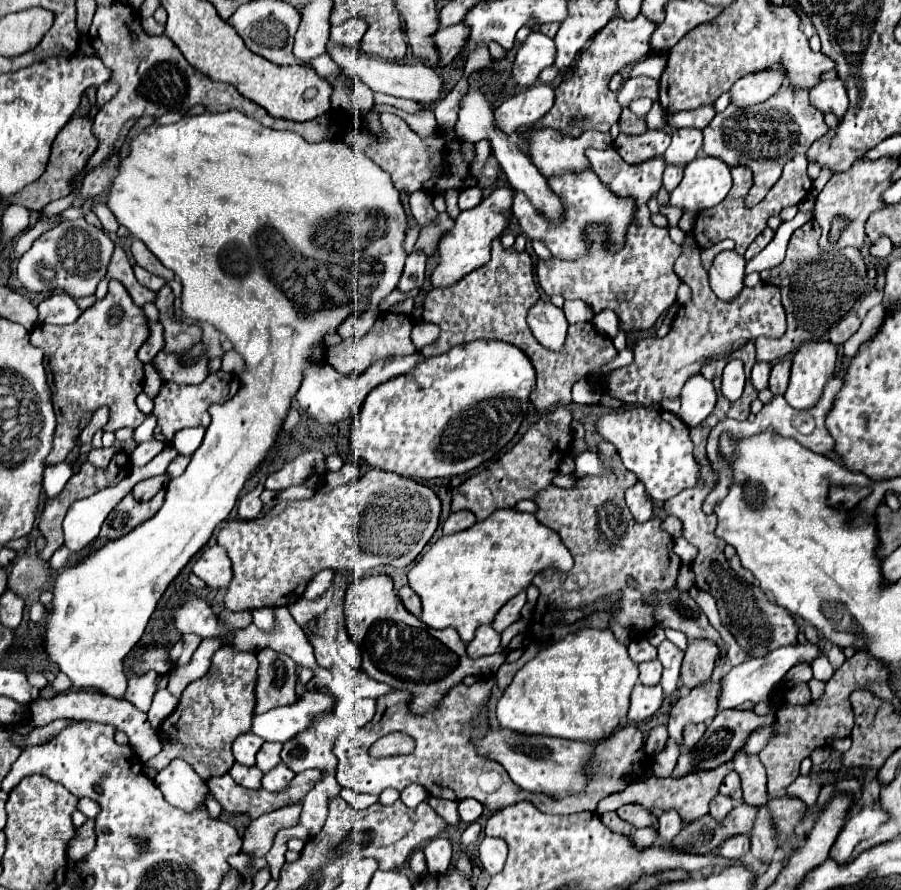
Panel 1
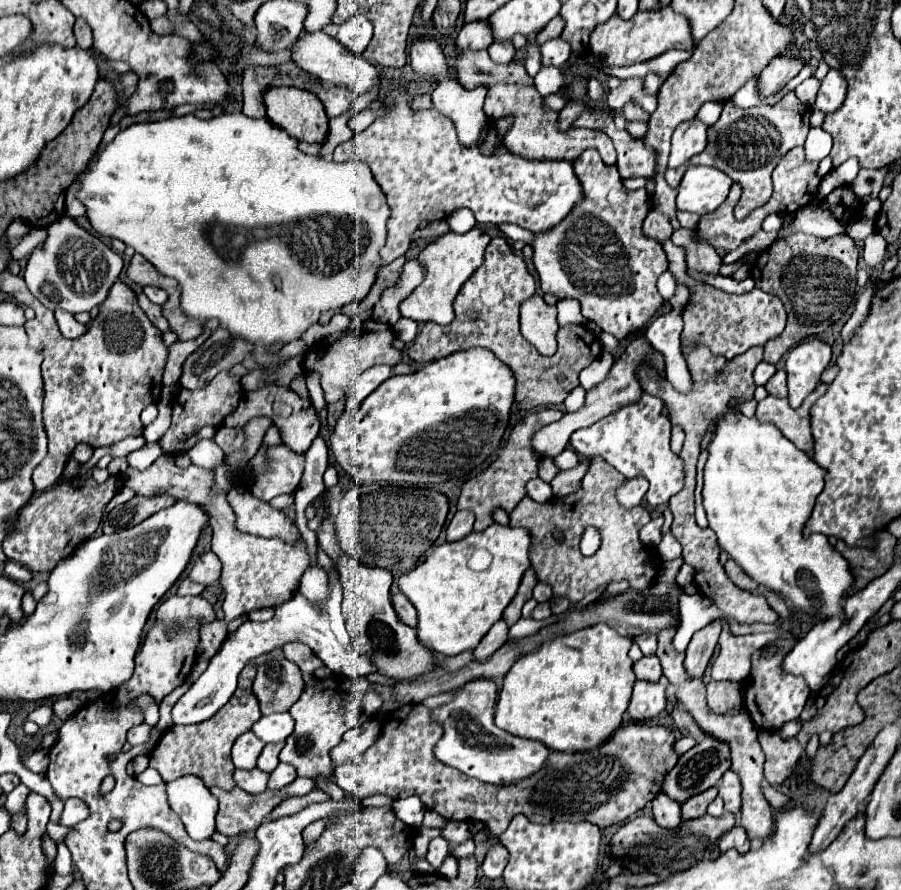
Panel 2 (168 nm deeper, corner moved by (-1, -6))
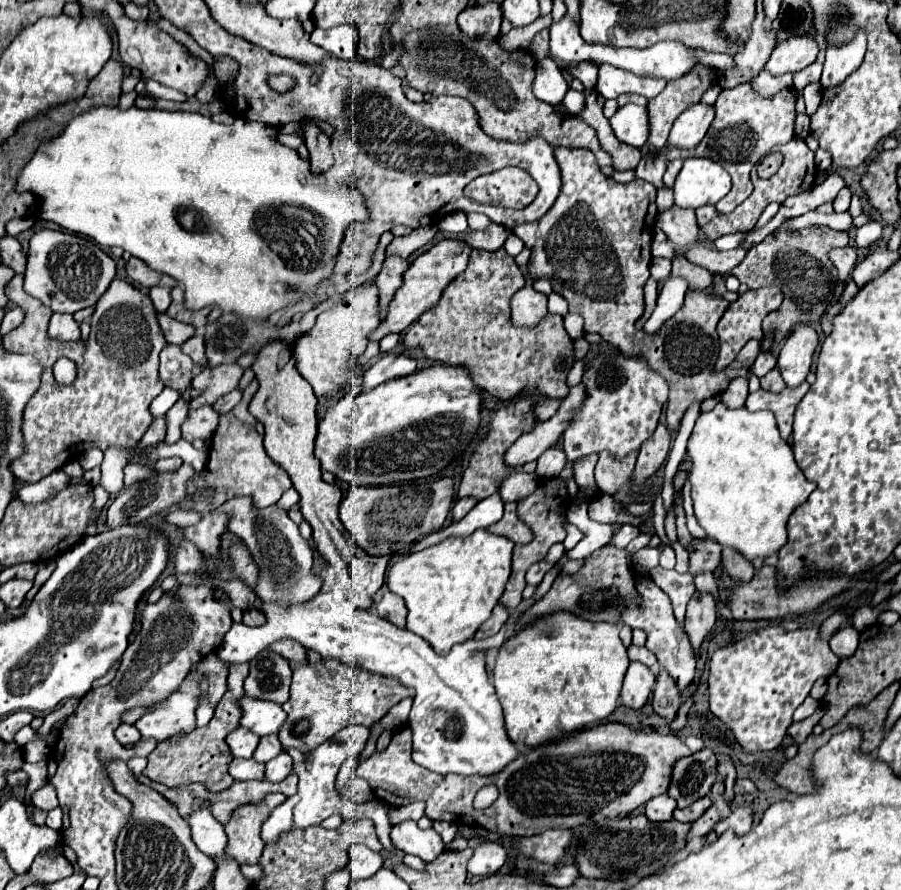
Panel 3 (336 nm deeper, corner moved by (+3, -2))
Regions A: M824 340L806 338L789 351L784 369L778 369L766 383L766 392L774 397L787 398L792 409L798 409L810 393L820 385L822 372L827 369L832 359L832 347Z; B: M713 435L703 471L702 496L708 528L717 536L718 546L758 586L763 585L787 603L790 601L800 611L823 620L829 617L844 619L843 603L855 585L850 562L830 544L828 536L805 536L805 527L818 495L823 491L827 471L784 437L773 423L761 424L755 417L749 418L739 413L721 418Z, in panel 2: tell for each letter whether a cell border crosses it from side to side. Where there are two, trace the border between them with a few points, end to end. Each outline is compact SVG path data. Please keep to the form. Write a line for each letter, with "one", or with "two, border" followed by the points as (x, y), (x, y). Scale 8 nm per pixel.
A: two, border (784, 368), (786, 383), (787, 397)
B: one

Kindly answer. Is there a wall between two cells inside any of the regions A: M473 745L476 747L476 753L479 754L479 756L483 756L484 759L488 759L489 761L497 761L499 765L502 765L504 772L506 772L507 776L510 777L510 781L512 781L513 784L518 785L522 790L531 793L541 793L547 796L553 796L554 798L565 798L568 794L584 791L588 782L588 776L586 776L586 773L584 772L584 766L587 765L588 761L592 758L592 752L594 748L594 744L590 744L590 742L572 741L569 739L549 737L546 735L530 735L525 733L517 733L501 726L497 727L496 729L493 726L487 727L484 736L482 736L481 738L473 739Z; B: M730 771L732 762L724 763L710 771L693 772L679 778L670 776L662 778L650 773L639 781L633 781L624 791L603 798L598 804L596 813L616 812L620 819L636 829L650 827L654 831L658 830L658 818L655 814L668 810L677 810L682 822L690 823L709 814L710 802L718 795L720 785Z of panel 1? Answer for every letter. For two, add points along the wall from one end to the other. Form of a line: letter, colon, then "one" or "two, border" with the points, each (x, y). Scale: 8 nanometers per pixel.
A: one
B: two, border (615, 811), (621, 805), (637, 803), (655, 813)

